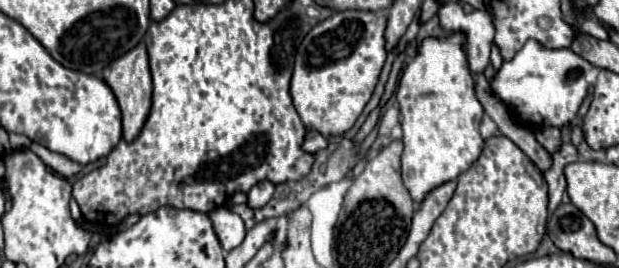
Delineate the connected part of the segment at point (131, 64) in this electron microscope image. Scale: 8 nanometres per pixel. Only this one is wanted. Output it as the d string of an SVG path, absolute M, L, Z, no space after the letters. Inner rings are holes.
M138 44L118 60L114 60L110 66L104 68L104 82L112 88L118 106L122 110L122 138L126 142L134 142L138 132L142 130L142 124L146 122L146 116L150 114L150 104L152 104L152 78L148 70L148 56L146 56L146 46Z

